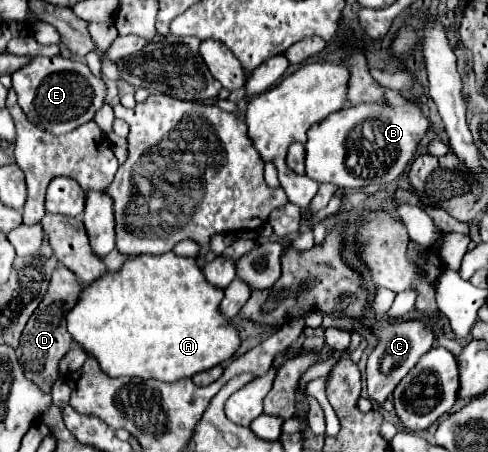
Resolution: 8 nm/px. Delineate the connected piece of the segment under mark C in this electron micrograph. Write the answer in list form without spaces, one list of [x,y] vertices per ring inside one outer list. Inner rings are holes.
[[[409,320],[409,322],[401,322],[401,324],[375,322],[371,326],[371,332],[379,336],[379,344],[367,360],[367,392],[369,392],[371,400],[375,400],[377,404],[383,404],[389,398],[389,394],[397,388],[401,378],[431,348],[435,336],[431,332],[431,326],[425,320],[421,320],[421,322],[419,320]]]

